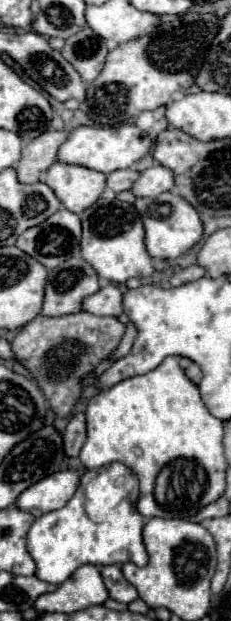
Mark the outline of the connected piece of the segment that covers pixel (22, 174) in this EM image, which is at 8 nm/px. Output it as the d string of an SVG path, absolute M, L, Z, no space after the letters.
M44 131L44 135L38 135L22 149L22 159L16 167L18 179L22 183L34 183L44 177L48 167L56 161L56 153L60 145L68 139L66 131Z

